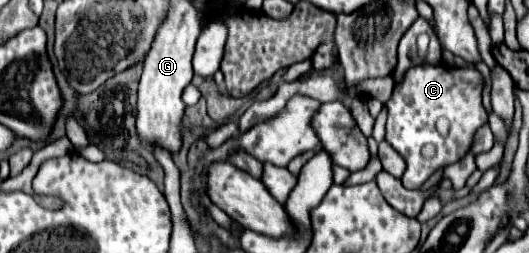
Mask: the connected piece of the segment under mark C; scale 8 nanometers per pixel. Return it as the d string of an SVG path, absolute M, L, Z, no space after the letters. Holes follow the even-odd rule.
M418 64L404 72L402 82L394 86L392 98L386 102L386 140L406 160L408 168L402 176L402 184L406 188L416 190L438 168L458 162L472 148L476 130L488 122L482 106L482 90L484 76L474 68ZM426 148L432 148L432 154L426 154Z

